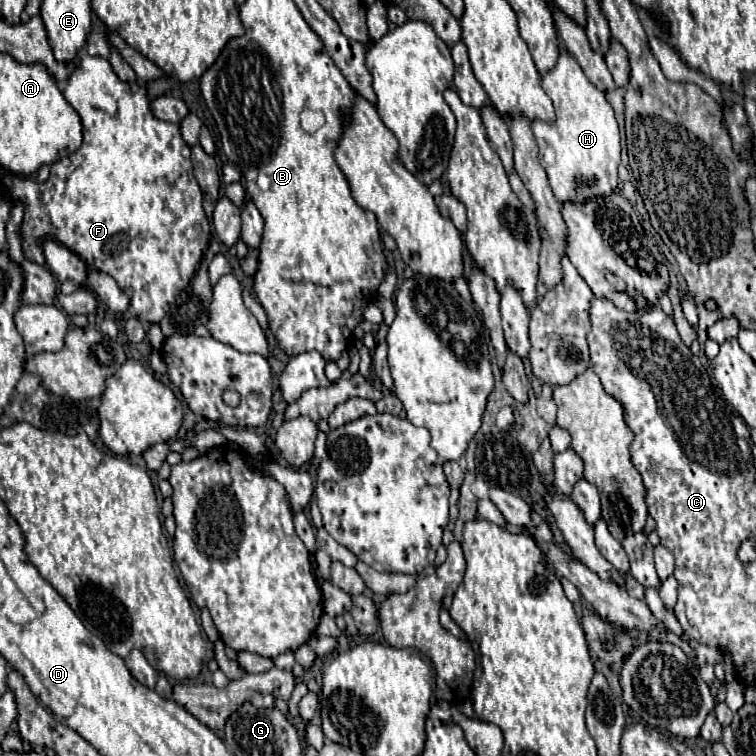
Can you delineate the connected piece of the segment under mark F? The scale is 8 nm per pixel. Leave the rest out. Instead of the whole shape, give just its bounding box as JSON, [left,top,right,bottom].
[3,52,211,324]

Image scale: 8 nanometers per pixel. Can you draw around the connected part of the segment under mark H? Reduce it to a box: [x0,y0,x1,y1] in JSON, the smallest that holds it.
[531,50,621,202]

